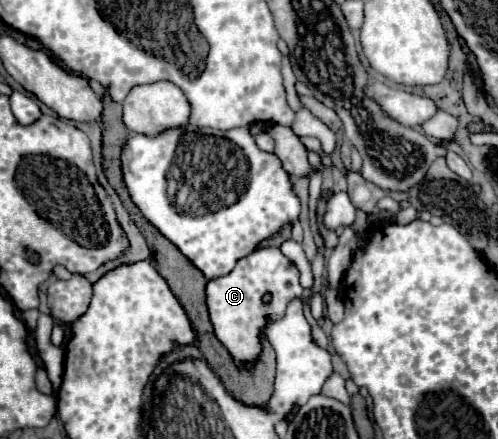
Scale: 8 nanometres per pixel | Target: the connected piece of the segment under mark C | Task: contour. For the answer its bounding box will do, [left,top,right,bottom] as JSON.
[208,248,304,362]

